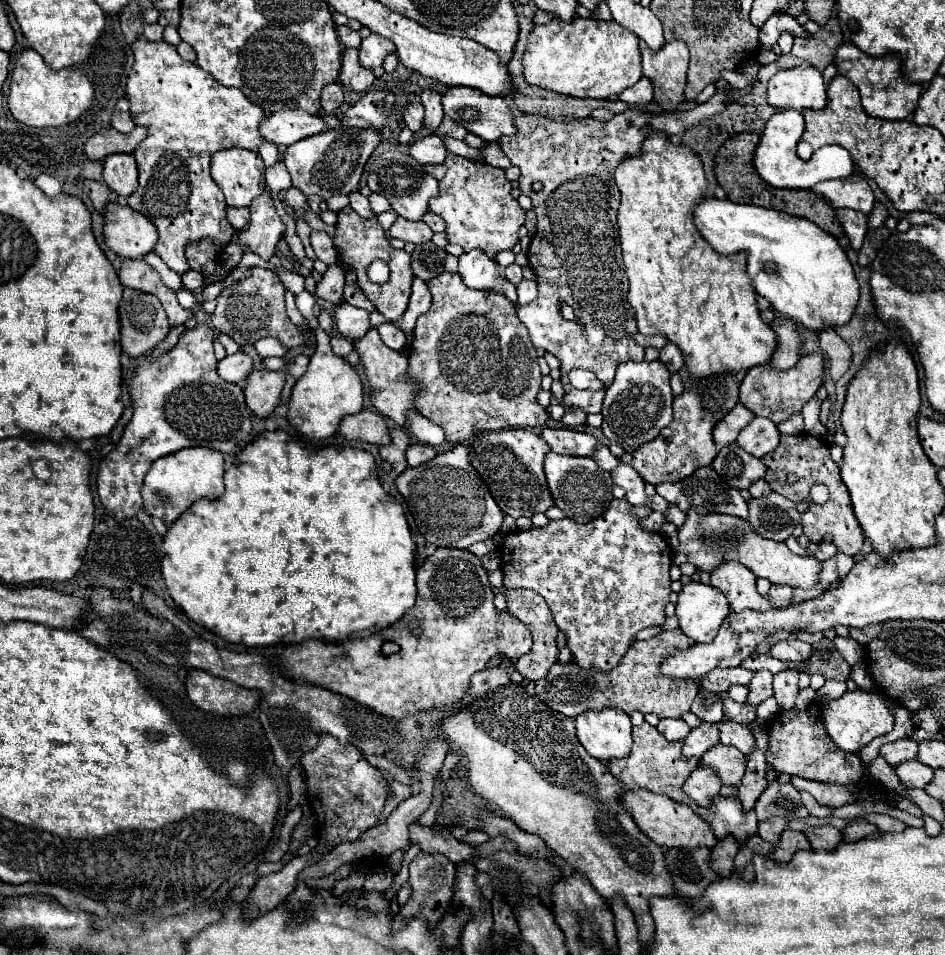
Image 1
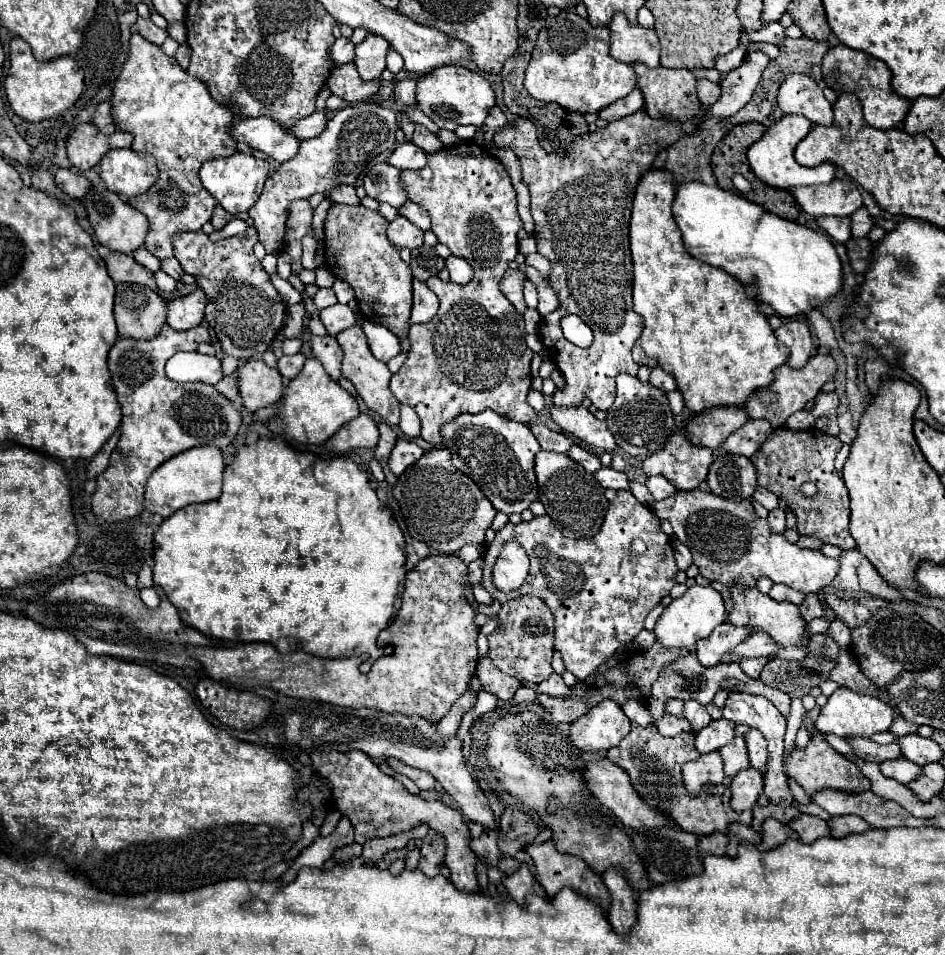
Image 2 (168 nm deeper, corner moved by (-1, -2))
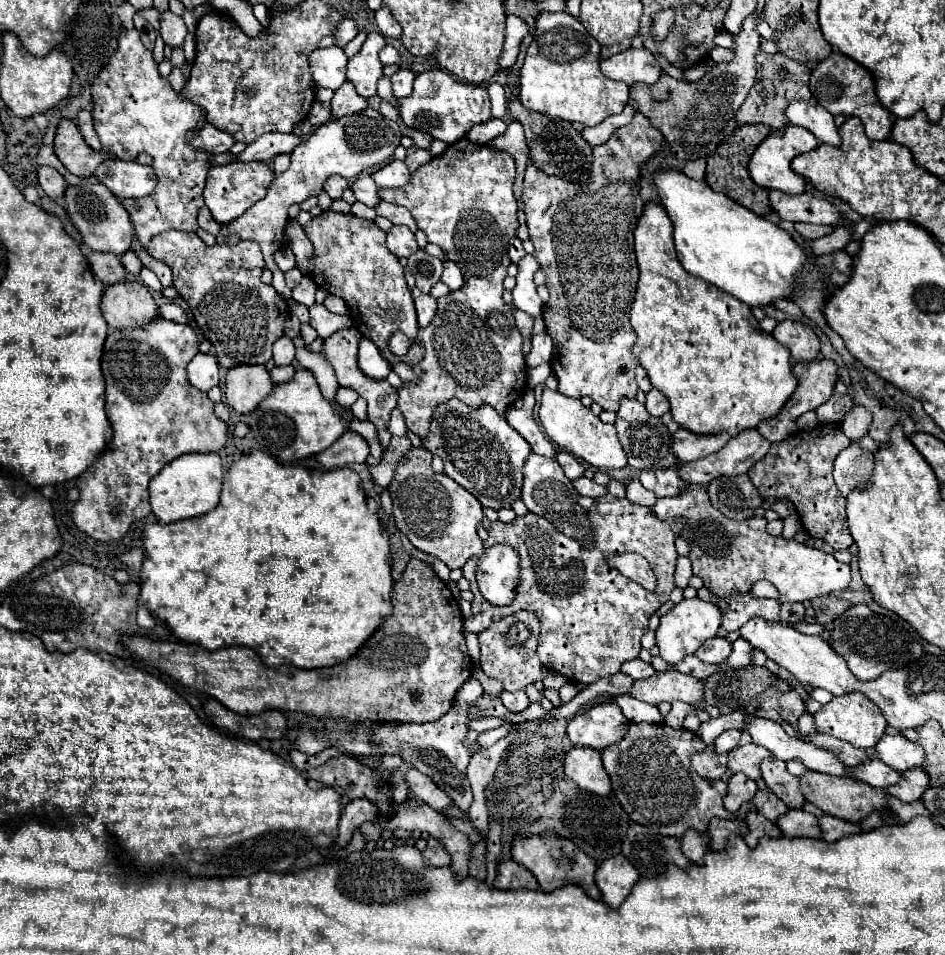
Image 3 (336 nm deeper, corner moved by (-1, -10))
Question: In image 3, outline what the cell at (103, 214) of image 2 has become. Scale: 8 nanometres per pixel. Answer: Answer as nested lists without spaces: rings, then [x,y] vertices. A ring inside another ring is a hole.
[[[89,183],[83,185],[69,185],[65,189],[65,203],[67,203],[67,215],[73,221],[75,229],[81,233],[83,241],[93,251],[107,251],[115,255],[123,255],[131,247],[131,237],[135,235],[129,213],[125,207],[117,201],[117,197],[105,189],[101,183]]]

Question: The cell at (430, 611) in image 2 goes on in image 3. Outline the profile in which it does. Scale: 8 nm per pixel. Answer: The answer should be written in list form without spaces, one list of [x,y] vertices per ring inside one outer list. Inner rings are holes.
[[[411,559],[399,581],[393,585],[393,613],[383,621],[383,625],[361,645],[357,655],[349,657],[345,663],[327,669],[297,669],[293,665],[281,665],[269,669],[261,663],[259,655],[249,647],[223,647],[217,651],[207,651],[201,645],[173,643],[173,641],[153,641],[145,635],[125,635],[123,645],[133,655],[135,663],[153,667],[163,675],[169,675],[183,685],[207,693],[221,701],[227,709],[239,715],[257,715],[269,709],[279,711],[299,711],[313,717],[333,717],[345,721],[399,721],[399,723],[427,723],[435,721],[449,707],[461,685],[471,677],[473,661],[465,647],[463,637],[463,617],[457,601],[453,599],[447,585],[433,573],[431,565]]]

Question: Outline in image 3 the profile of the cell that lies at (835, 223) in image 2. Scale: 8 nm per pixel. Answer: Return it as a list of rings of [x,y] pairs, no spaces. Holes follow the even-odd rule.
[[[795,223],[795,231],[805,239],[819,239],[833,231],[831,225],[807,225],[807,223]]]

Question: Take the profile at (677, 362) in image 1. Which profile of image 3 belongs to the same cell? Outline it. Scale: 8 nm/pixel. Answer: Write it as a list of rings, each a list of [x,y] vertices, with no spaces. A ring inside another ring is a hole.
[[[651,389],[651,391],[647,393],[645,407],[647,407],[649,415],[653,415],[653,417],[661,417],[663,413],[669,411],[669,401],[667,401],[665,395],[661,395],[657,389]]]

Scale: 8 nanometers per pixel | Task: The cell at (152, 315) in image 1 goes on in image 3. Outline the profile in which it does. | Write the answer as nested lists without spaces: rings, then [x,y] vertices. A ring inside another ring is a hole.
[[[127,279],[105,287],[101,311],[109,329],[115,331],[145,325],[157,315],[157,305],[143,283]]]

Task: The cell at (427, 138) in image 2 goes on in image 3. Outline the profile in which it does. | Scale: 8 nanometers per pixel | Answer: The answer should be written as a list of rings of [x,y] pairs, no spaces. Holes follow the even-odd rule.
[[[411,147],[407,149],[407,157],[405,157],[405,165],[411,173],[415,173],[421,165],[425,165],[431,159],[431,153],[427,149],[419,149],[419,147]]]

